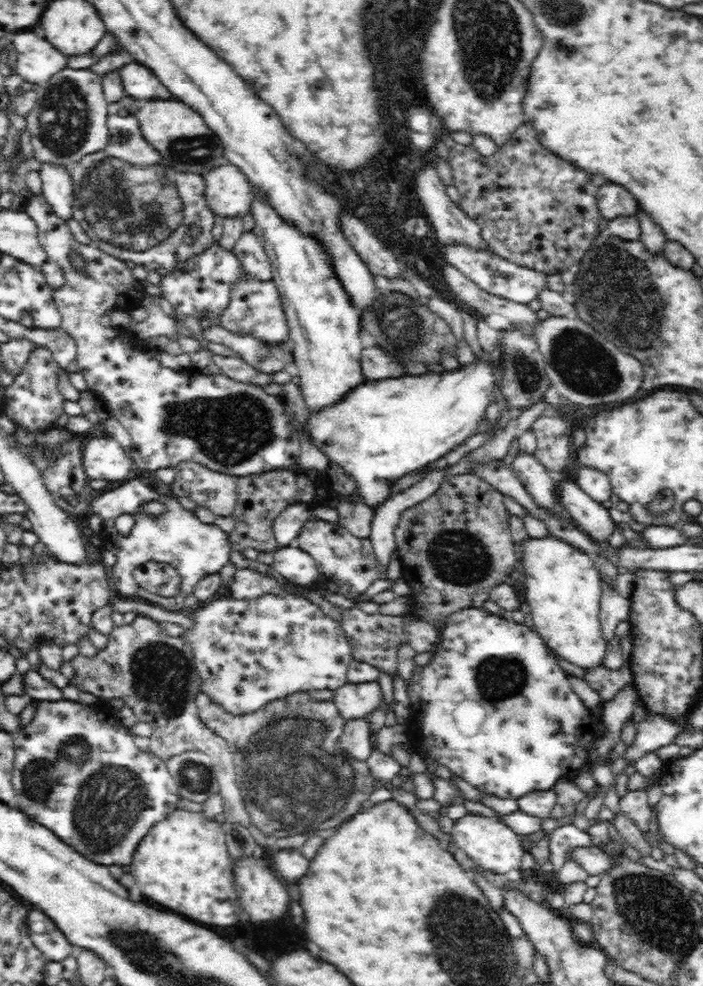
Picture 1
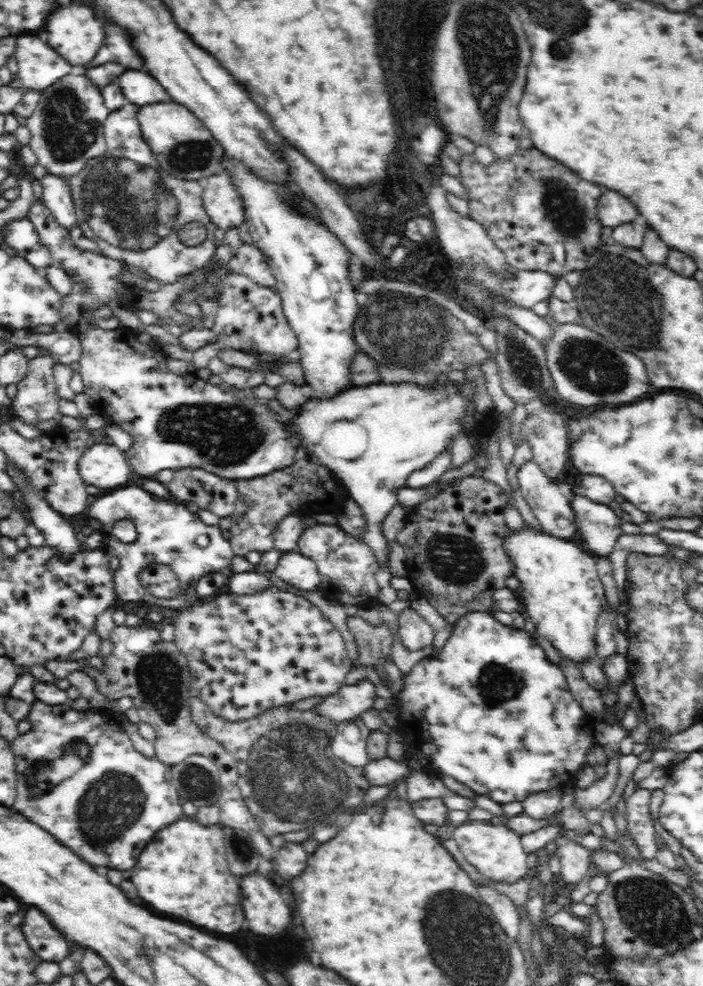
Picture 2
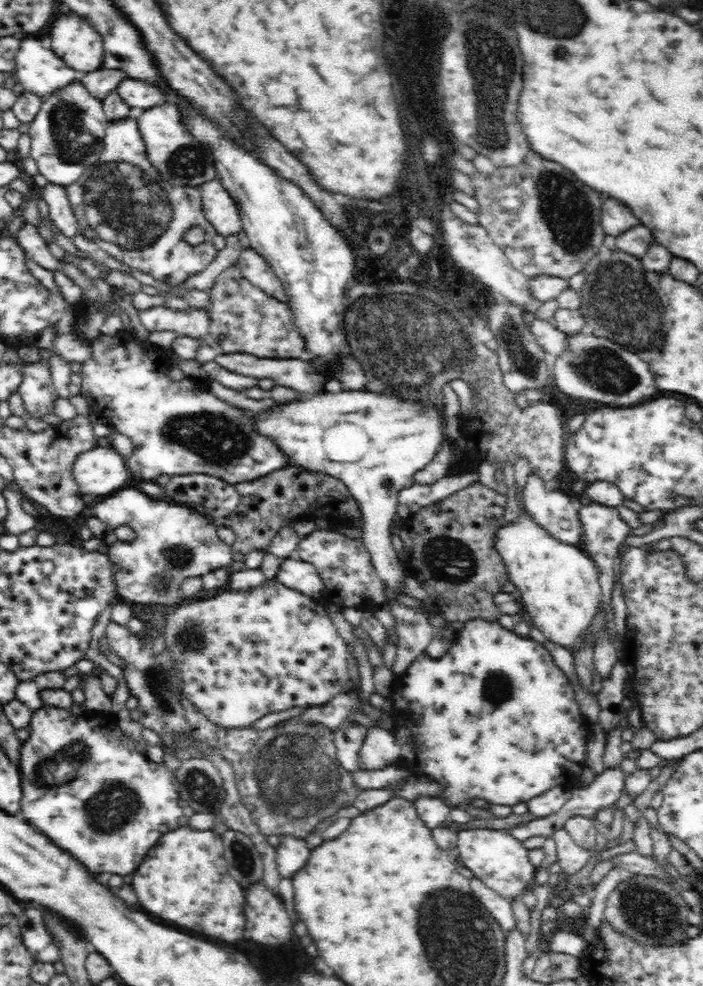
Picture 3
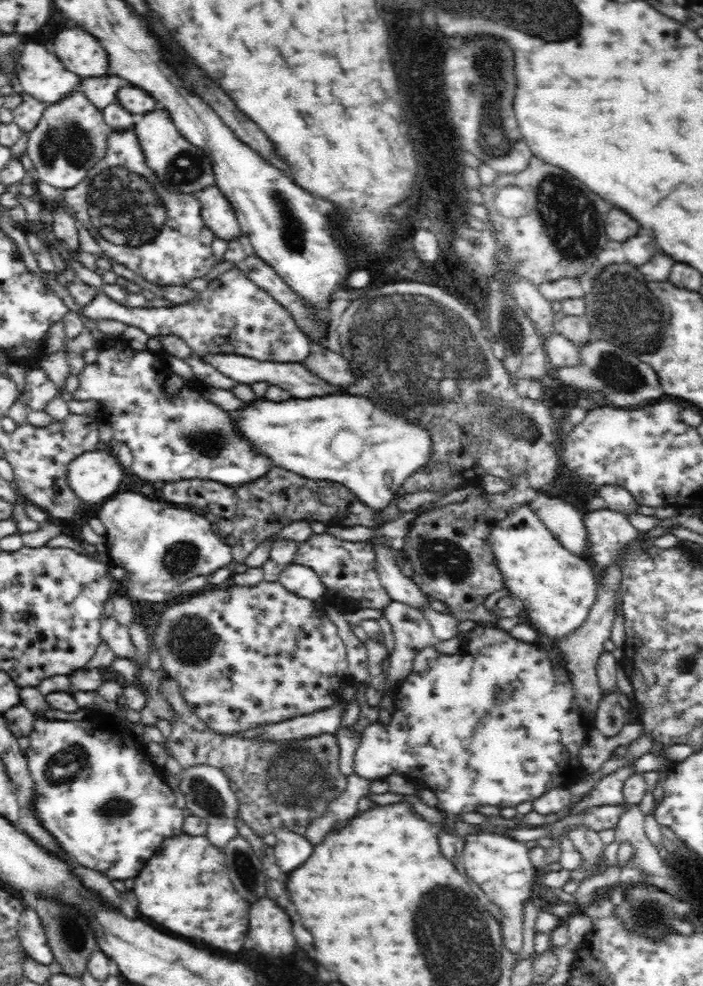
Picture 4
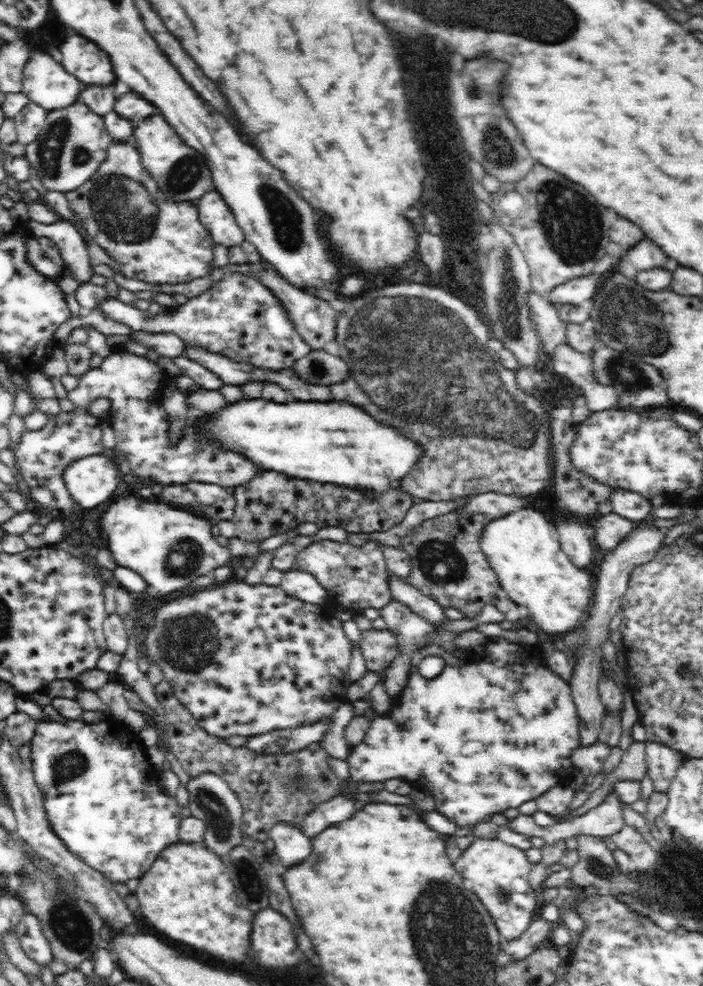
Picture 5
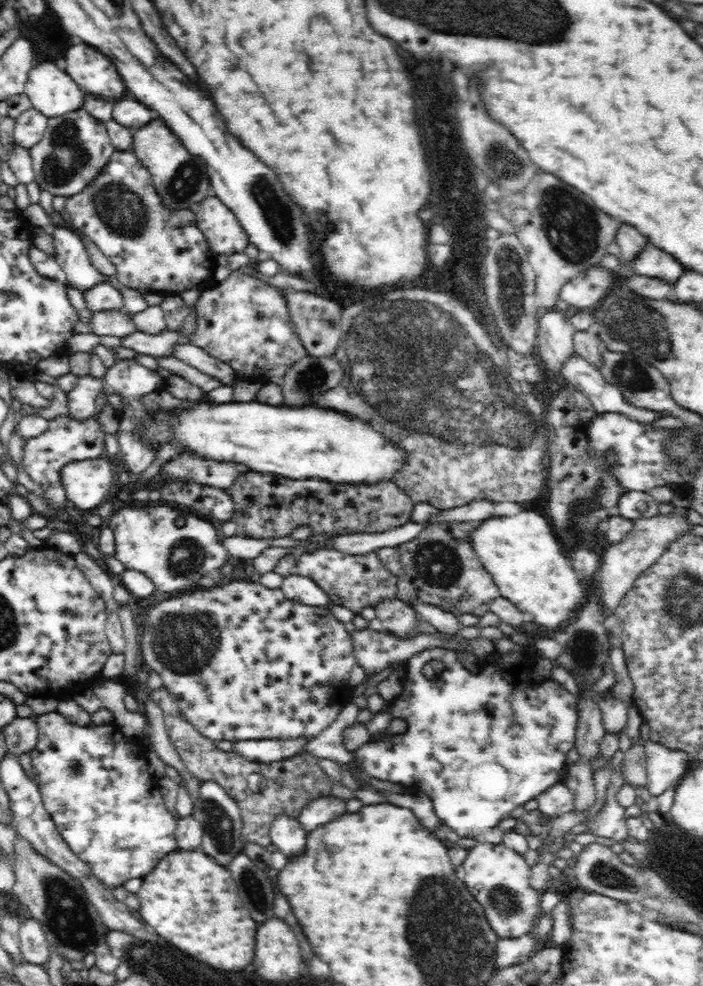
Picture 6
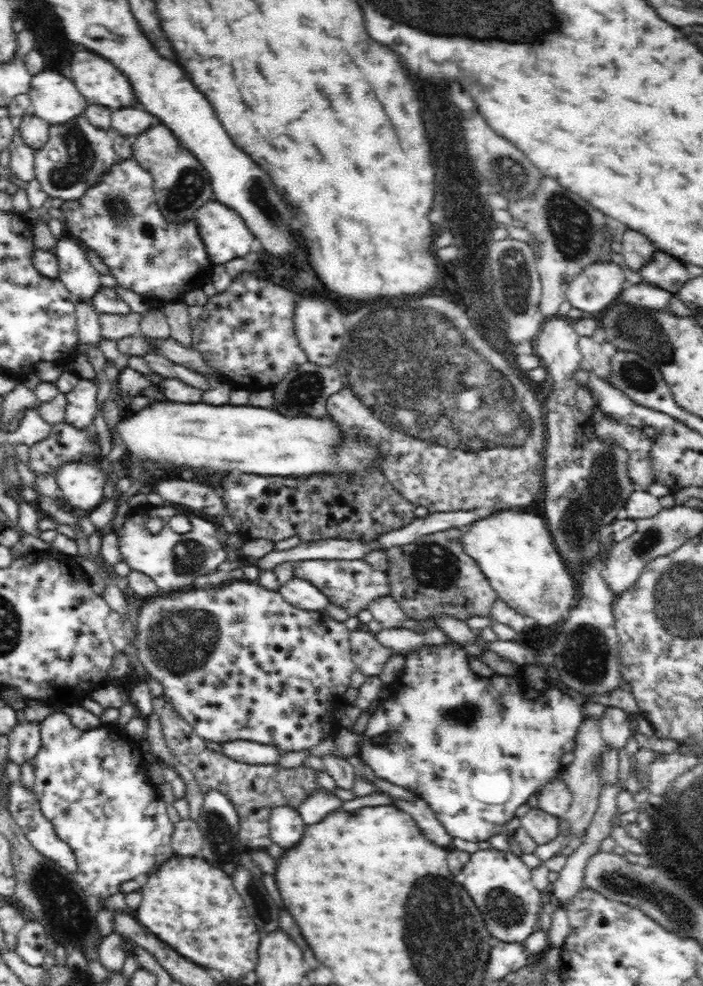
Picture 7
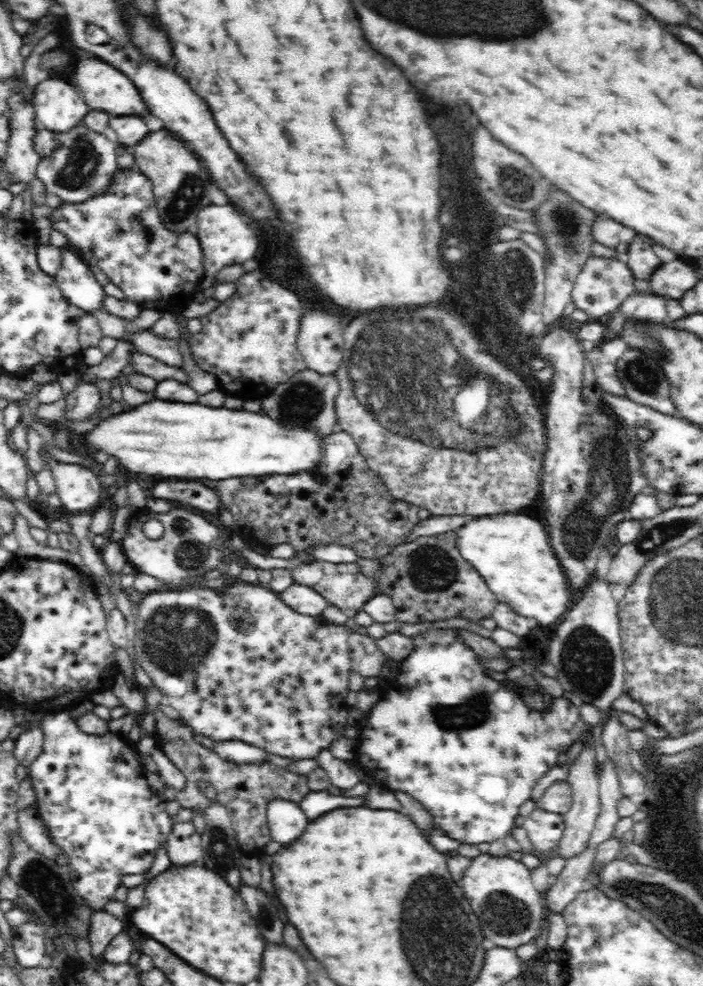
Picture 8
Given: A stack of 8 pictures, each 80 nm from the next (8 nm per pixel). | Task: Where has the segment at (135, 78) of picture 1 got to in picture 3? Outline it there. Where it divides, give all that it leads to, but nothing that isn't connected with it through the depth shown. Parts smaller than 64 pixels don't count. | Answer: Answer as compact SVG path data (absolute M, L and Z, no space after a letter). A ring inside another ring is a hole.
M128 77L124 82L120 81L116 91L130 108L144 110L166 103L163 92L156 85L133 77Z

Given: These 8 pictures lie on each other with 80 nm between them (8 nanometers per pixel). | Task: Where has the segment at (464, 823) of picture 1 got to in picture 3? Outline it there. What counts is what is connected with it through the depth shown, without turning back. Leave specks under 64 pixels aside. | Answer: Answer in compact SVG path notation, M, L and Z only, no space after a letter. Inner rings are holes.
M495 829L461 830L457 832L458 854L463 864L472 871L491 892L514 906L524 892L533 887L537 868L530 863L525 843L513 837L511 833Z

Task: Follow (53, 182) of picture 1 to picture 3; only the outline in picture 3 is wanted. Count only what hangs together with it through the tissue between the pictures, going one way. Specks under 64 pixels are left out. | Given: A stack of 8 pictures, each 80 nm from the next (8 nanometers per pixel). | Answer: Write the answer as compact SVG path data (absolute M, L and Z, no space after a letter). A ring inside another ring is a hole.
M49 183L46 188L39 191L48 204L50 220L56 224L58 230L66 238L73 241L73 238L79 234L80 226L72 210L72 205L68 201L66 188Z

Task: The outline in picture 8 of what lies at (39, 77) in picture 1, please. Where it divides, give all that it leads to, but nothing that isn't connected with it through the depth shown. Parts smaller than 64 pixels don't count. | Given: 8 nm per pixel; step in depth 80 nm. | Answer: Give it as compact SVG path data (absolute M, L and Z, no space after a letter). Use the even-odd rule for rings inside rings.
M49 77L36 86L30 98L38 129L64 133L82 123L88 114L85 100L74 82Z

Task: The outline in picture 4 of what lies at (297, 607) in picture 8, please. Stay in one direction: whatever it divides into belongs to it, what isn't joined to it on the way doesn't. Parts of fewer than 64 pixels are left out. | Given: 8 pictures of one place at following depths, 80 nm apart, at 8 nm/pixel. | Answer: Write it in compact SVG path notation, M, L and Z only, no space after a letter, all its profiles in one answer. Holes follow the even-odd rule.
M296 563L284 568L278 581L290 592L315 602L322 599L327 589L314 570Z

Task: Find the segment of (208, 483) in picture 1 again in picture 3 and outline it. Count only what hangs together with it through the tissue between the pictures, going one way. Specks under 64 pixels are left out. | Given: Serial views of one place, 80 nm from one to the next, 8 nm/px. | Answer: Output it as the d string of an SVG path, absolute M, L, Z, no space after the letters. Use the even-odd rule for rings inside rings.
M187 474L170 478L164 486L164 494L176 502L194 504L192 510L200 514L224 520L239 506L240 495L235 485L208 474Z

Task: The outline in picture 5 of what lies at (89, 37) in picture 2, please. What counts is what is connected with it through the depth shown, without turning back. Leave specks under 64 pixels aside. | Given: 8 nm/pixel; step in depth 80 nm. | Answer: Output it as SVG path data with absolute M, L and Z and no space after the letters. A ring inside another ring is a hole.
M70 36L62 48L62 66L84 86L115 86L117 76L112 72L108 56L84 36Z

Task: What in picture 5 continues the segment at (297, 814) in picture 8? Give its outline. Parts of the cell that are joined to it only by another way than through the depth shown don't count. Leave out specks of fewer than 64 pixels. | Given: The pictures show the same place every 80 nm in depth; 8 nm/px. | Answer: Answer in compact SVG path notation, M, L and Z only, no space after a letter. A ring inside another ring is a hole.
M276 823L269 832L269 838L274 841L274 853L282 860L282 864L294 866L308 858L312 852L308 836L302 834L301 827L292 823Z

